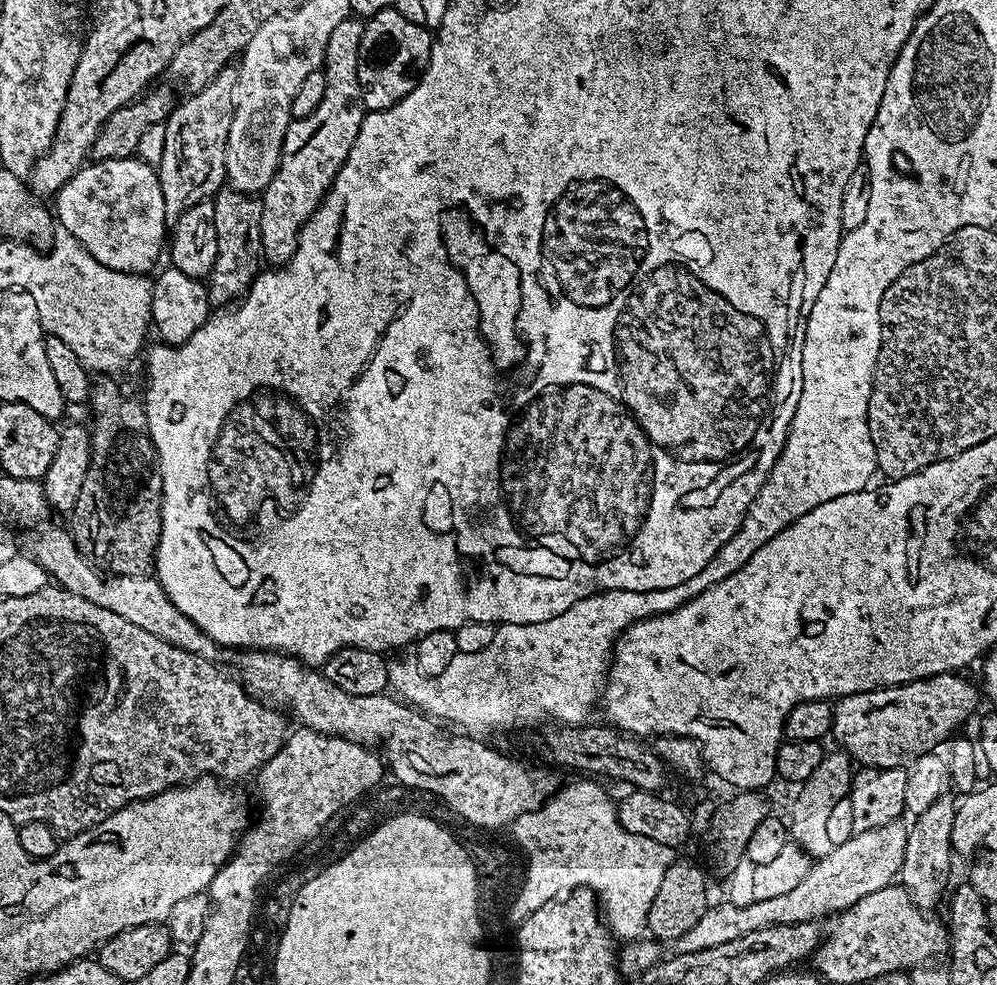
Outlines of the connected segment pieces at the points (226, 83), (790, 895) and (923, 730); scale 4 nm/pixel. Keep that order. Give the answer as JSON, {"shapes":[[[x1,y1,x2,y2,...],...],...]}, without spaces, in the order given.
{"shapes":[[[224,69,203,91,189,95,182,104,177,103,165,121,164,152,156,169,170,216,183,213,184,206,194,206,204,198,215,197,225,187,226,148,238,82,237,69]],[[897,822,882,826,878,830,857,832,846,842,833,846,830,854,819,857,806,874,806,878,802,878,802,882,798,882,798,886,794,886,794,890,788,891,787,894,778,897,764,896,750,906,734,906,727,902,713,903,706,910,706,914,698,918,694,930,688,930,682,938,674,941,675,951,706,950,722,946,722,942,734,942,766,926,811,924,823,921,823,916,831,917,846,911,862,898,866,898,866,894,882,890,899,877,906,854,908,829,907,823]],[[944,672,940,676,929,676,926,680,915,680,895,688,876,688,873,692,855,692,839,697,832,709,831,739,836,739,840,743,837,745,843,751,869,768,899,768,911,765,921,756,935,753,940,743,943,745,949,738,955,737,963,729,960,727,975,714,981,693,978,688,976,693,975,686,962,677,960,674]]]}

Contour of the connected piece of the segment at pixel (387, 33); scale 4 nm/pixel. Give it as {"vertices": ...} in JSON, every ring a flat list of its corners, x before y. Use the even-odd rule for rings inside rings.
{"vertices":[[394,6,370,17,364,25,364,47,362,49,363,59,367,61,366,71,362,76,363,102,367,111,386,110,390,106,402,102,402,98,406,98,406,94,410,94,410,90,414,90,414,86,420,81,420,76,430,62,433,39,433,33,425,25,406,22,406,18,402,18,402,14,398,14,398,10]]}

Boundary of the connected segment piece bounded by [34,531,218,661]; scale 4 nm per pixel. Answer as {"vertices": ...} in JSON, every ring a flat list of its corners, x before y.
{"vertices":[[67,531,46,533,36,544,34,559,48,572,49,577,67,592,86,598,86,602,92,602,94,606,114,610,114,614,126,618,126,622,134,622,134,626,142,626,142,630,150,630,154,638,162,638,176,648,186,650,190,654,198,654,210,661,217,659,216,643,205,632,200,631,193,620,186,618,186,614,182,614,178,606,174,606,174,602,168,600,166,590,160,581,151,575,105,575,89,561,88,557,77,550,76,543,72,541]]}

